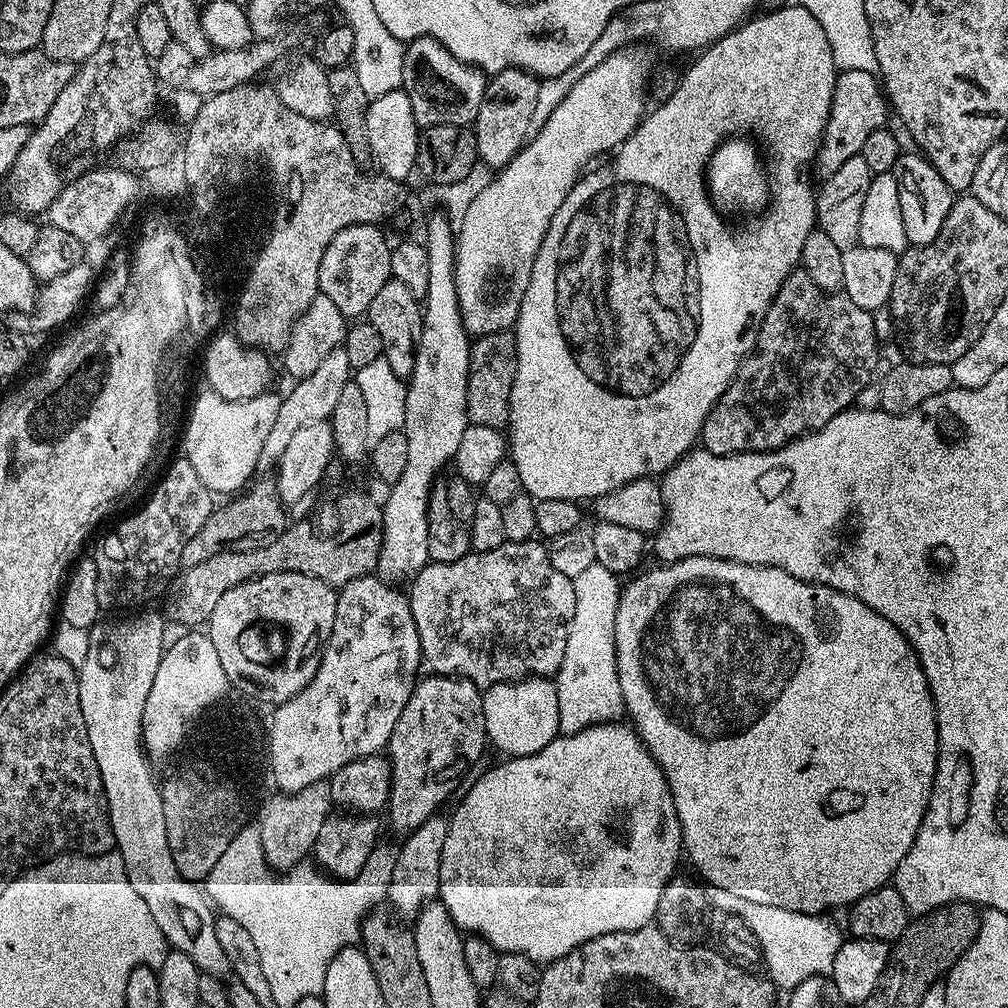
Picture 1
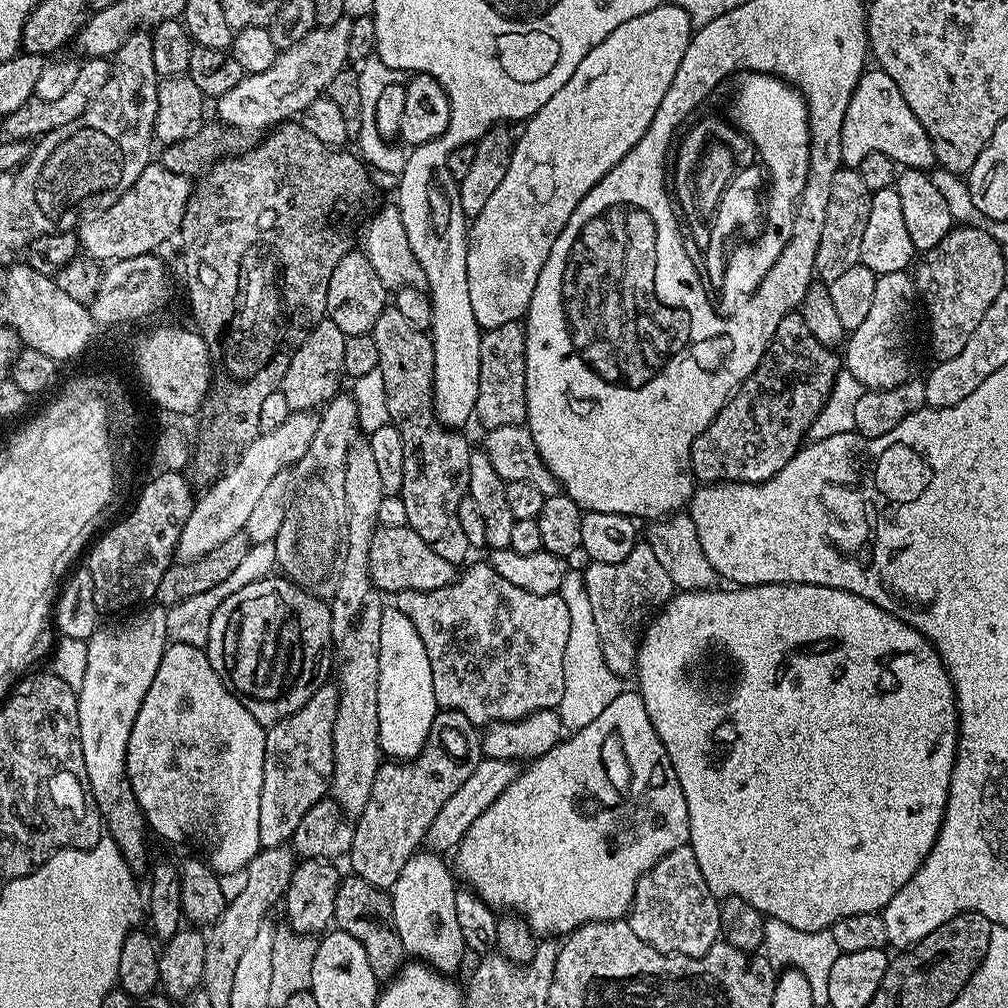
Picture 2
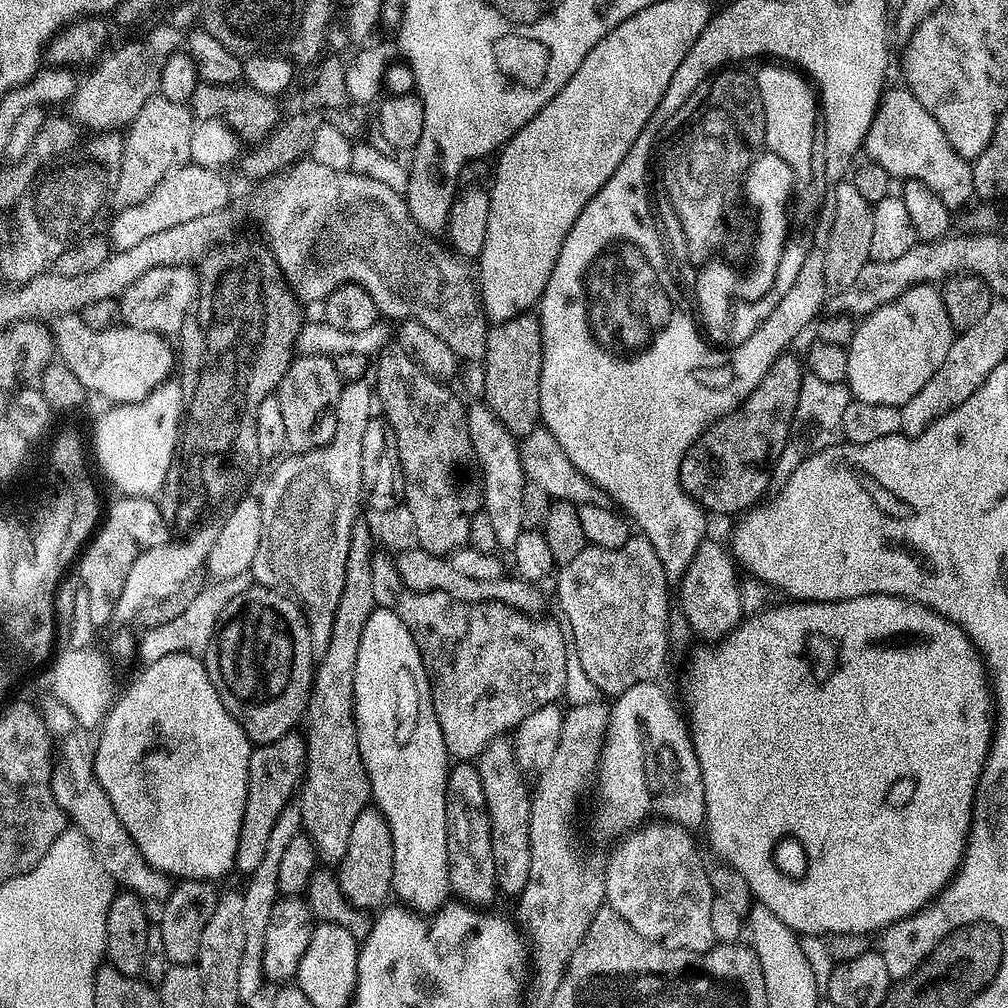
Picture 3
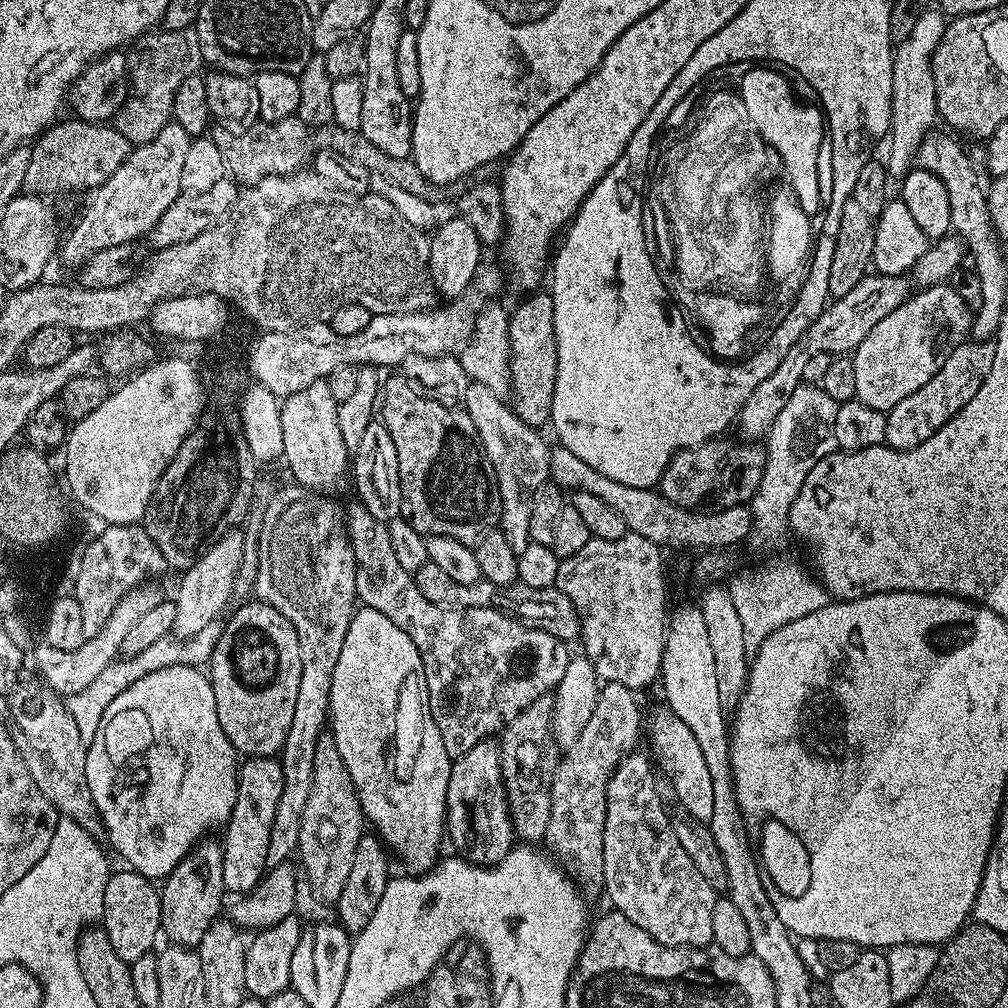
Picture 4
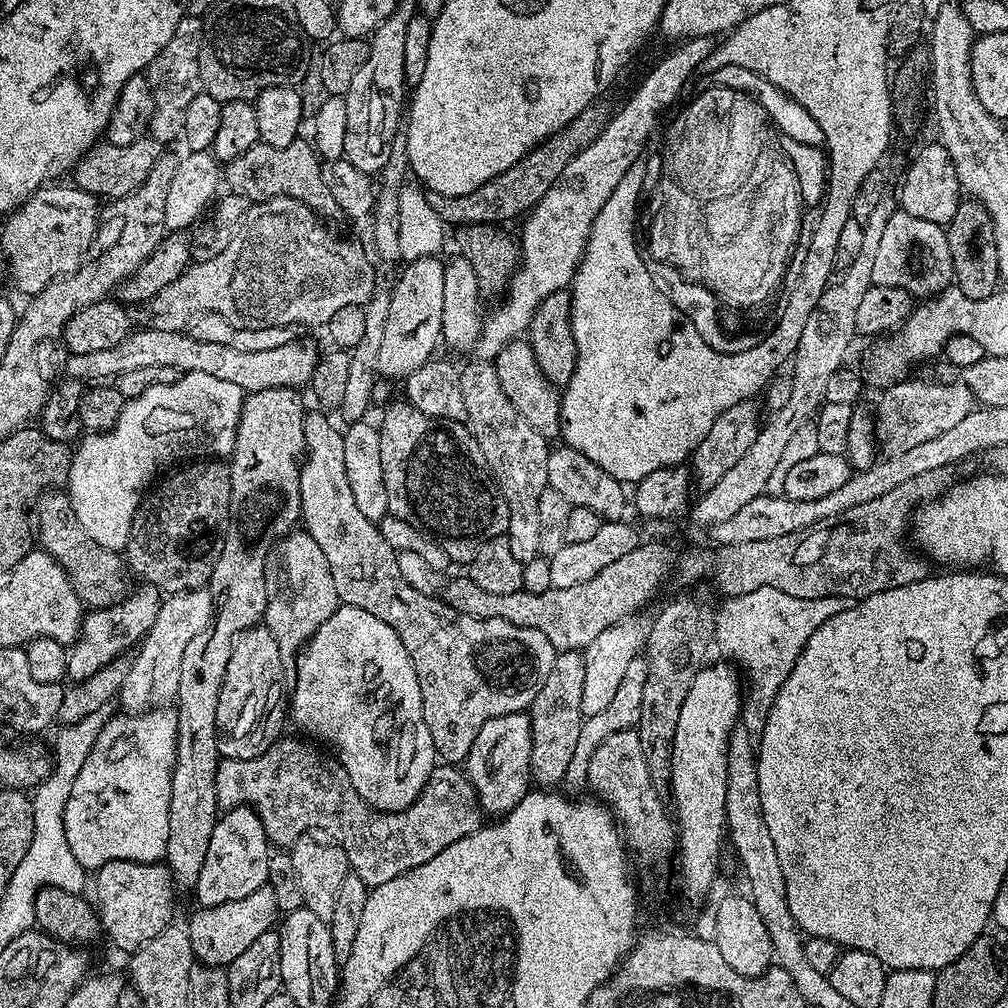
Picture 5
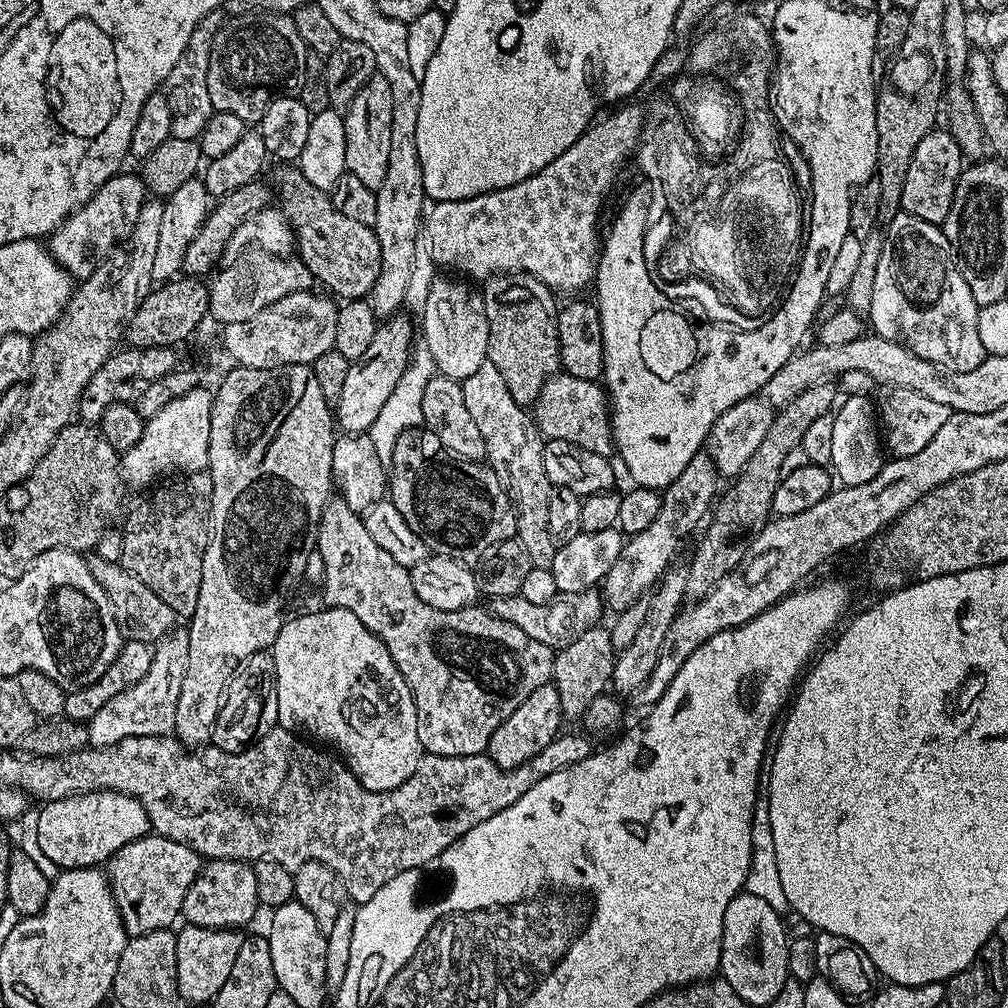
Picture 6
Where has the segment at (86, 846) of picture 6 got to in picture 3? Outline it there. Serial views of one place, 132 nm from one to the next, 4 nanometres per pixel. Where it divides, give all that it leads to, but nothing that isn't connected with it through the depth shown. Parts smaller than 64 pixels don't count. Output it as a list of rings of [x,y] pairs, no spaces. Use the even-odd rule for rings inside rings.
[[[190,652],[166,654],[166,658],[158,658],[158,662],[144,664],[141,669],[141,672],[133,678],[132,685],[120,697],[115,697],[114,703],[106,712],[103,724],[98,729],[100,740],[98,736],[92,758],[96,780],[102,786],[102,790],[106,790],[122,826],[126,826],[130,838],[138,846],[142,858],[146,858],[151,868],[173,878],[219,881],[219,876],[226,875],[228,871],[231,873],[236,867],[236,847],[238,846],[238,834],[242,830],[242,814],[246,810],[250,758],[254,745],[242,730],[240,723],[228,713],[226,706],[222,706],[222,698],[218,690],[214,690],[208,672],[204,668],[203,659],[199,655]]]

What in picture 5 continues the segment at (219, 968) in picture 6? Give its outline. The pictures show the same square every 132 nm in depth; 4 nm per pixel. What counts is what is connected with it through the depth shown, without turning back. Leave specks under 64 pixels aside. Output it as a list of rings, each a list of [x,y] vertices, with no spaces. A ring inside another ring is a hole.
[[[267,886],[254,890],[254,894],[246,894],[246,898],[237,898],[234,902],[222,902],[222,906],[195,909],[186,927],[190,934],[192,955],[204,966],[227,966],[244,953],[261,934],[273,931],[277,927],[281,915],[274,890]]]

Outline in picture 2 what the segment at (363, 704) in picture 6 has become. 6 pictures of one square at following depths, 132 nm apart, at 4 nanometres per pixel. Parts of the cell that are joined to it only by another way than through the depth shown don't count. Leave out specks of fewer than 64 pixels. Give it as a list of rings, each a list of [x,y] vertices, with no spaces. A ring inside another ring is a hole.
[[[394,606],[385,607],[378,638],[378,738],[380,751],[396,762],[407,762],[424,749],[430,726],[434,722],[438,705],[434,698],[434,678],[430,674],[430,658],[426,658],[426,646],[414,630],[414,622]],[[431,850],[417,851],[412,860],[402,866],[402,874],[398,874],[398,882],[390,889],[392,905],[394,906],[394,926],[398,930],[398,938],[402,938],[402,946],[409,957],[423,962],[429,968],[445,974],[456,974],[460,963],[464,960],[466,949],[462,938],[462,929],[458,927],[458,909],[454,906],[454,898],[458,887],[451,867],[443,864],[441,857]]]

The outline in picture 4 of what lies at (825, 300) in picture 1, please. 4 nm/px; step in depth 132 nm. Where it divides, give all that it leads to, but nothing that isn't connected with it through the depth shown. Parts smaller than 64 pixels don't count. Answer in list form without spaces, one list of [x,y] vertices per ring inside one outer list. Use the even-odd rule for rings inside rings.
[[[728,438],[704,440],[672,455],[658,485],[658,491],[674,506],[693,510],[747,505],[762,482],[767,451],[760,442],[731,444]]]

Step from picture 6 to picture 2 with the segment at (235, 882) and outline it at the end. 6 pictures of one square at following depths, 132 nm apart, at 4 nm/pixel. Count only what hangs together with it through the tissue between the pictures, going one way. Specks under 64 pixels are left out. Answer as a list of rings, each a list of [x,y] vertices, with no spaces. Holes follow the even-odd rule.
[[[321,686],[316,693],[294,714],[290,714],[282,722],[271,725],[265,731],[266,750],[262,762],[262,800],[258,805],[258,842],[261,848],[280,848],[292,839],[294,830],[298,830],[298,822],[302,822],[302,814],[310,810],[318,801],[325,799],[332,778],[332,727],[336,717],[335,687]]]

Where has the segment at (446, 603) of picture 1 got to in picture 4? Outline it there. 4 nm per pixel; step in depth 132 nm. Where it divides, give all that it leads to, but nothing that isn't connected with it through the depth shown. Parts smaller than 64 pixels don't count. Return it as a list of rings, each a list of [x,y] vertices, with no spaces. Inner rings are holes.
[[[359,502],[353,503],[352,509],[347,509],[346,516],[348,541],[354,550],[356,563],[359,603],[365,608],[378,610],[378,614],[386,614],[386,618],[390,618],[398,630],[406,630],[410,642],[414,642],[422,658],[430,714],[434,714],[434,722],[442,734],[442,746],[446,746],[448,756],[455,758],[466,754],[470,746],[478,746],[478,742],[503,732],[507,724],[514,722],[514,718],[526,710],[526,706],[555,689],[562,674],[566,674],[570,659],[569,645],[565,641],[537,628],[529,628],[515,616],[506,616],[497,608],[443,608],[430,602],[422,595],[422,590],[418,590],[413,573],[402,570],[396,560],[387,523],[374,518]]]

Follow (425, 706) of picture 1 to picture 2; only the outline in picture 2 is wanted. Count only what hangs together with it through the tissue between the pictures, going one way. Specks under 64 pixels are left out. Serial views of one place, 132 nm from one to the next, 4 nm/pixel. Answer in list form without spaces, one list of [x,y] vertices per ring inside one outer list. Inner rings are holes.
[[[437,711],[434,722],[430,726],[430,734],[424,743],[424,749],[407,762],[381,763],[378,774],[374,778],[374,786],[370,790],[370,798],[359,816],[355,817],[352,829],[352,845],[348,851],[347,863],[352,863],[351,871],[359,878],[370,882],[370,886],[390,890],[394,882],[398,882],[398,874],[402,874],[402,866],[412,860],[418,849],[425,843],[430,822],[434,822],[434,814],[446,806],[446,801],[457,792],[458,786],[474,774],[481,757],[468,756],[472,752],[472,736],[467,718],[461,712]]]

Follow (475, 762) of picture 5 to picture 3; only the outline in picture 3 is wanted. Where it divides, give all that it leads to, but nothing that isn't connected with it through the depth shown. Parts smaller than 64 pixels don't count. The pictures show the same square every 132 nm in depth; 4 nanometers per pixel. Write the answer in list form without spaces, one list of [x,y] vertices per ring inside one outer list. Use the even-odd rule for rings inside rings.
[[[456,762],[448,774],[448,887],[457,901],[477,909],[487,909],[487,904],[498,896],[495,882],[493,847],[491,845],[491,820],[488,817],[486,795],[483,794],[479,767],[472,762]]]

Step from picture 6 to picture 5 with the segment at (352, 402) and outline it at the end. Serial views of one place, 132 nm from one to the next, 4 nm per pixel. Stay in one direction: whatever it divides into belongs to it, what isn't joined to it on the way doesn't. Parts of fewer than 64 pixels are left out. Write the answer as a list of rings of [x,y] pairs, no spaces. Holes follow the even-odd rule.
[[[439,255],[418,258],[403,265],[404,273],[396,280],[392,292],[388,296],[388,313],[386,314],[386,326],[382,330],[382,351],[378,354],[377,373],[384,376],[400,376],[406,378],[418,366],[433,359],[437,355],[436,343],[441,343],[443,330],[443,274],[445,261]]]

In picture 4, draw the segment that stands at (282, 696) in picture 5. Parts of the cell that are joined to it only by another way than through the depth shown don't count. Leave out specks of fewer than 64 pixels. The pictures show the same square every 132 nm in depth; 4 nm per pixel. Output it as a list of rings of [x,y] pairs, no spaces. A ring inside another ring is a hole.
[[[253,599],[251,603],[242,605],[227,623],[223,623],[210,661],[210,669],[212,668],[210,679],[214,690],[214,706],[218,706],[218,722],[222,722],[222,730],[226,730],[226,738],[230,738],[236,753],[244,758],[276,756],[279,753],[280,748],[286,742],[286,733],[290,730],[290,722],[294,718],[294,705],[298,702],[298,685],[302,679],[302,654],[298,654],[298,634],[294,630],[294,626],[290,626],[288,619],[282,614],[278,614],[278,610],[274,610],[274,606],[265,604],[264,601],[258,599]]]

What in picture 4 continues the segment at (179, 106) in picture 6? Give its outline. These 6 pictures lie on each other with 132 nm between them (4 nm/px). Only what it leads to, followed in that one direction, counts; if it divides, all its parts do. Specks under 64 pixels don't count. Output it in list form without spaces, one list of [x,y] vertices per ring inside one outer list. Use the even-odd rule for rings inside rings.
[[[195,27],[153,30],[135,48],[136,53],[130,56],[130,91],[114,121],[115,128],[133,146],[150,142],[158,135],[158,130],[170,123],[178,86],[182,86],[186,78],[197,75],[202,68],[200,39]]]

